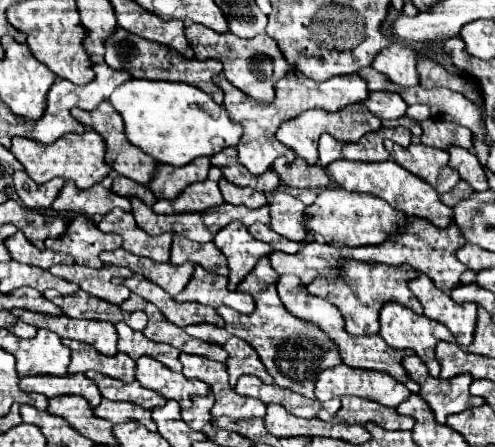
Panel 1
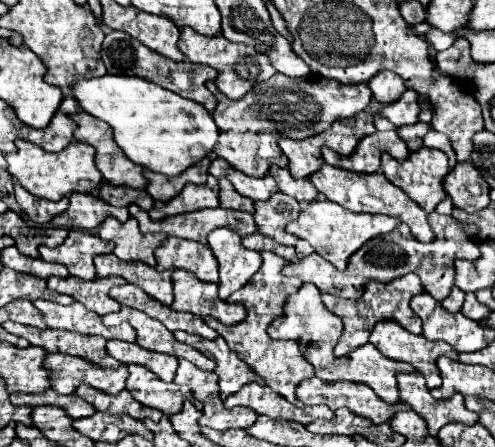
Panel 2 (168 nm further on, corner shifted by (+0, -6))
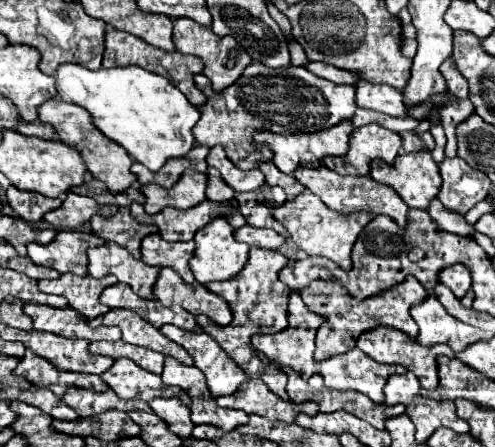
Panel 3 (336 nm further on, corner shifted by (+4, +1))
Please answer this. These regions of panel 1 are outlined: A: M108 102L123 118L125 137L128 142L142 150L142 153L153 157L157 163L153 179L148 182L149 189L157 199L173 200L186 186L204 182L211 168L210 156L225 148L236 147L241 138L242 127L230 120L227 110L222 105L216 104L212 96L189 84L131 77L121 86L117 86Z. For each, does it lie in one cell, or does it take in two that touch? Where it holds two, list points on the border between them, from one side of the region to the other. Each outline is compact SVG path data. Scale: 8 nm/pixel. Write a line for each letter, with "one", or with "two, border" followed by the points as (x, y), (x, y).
A: two, border (209, 157), (199, 156), (187, 164), (179, 166), (157, 163)

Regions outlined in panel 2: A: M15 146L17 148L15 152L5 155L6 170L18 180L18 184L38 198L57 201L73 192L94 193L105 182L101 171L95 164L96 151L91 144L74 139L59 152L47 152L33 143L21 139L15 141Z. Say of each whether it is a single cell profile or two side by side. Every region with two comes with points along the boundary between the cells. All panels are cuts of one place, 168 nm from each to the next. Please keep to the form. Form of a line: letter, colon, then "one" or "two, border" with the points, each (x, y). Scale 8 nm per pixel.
A: one

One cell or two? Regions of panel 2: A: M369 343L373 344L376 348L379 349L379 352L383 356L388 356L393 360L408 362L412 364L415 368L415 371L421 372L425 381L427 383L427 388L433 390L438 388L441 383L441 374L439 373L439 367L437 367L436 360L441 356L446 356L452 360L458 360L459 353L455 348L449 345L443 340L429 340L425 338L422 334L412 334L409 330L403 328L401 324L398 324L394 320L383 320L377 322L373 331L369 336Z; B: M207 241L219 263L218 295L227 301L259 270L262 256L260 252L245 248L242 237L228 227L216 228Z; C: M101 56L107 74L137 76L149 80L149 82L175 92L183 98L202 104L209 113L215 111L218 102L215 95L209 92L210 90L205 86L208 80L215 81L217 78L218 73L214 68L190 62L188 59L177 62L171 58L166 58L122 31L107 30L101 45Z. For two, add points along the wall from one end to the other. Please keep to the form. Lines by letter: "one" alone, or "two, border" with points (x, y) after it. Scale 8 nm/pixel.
A: one
B: one
C: one

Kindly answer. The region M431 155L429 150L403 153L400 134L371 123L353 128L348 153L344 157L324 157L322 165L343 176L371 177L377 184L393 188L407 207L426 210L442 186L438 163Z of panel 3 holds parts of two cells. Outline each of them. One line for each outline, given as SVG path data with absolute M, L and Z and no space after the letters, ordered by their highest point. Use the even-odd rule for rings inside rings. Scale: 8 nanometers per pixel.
M371 123L353 128L344 157L324 157L322 165L343 176L368 176L374 160L393 165L401 152L400 134Z
M429 150L414 153L398 154L393 165L386 164L380 160L374 160L370 165L368 177L371 177L377 184L386 185L393 188L403 202L411 209L428 209L431 200L436 198L441 190L442 180L439 173L438 163L433 161Z

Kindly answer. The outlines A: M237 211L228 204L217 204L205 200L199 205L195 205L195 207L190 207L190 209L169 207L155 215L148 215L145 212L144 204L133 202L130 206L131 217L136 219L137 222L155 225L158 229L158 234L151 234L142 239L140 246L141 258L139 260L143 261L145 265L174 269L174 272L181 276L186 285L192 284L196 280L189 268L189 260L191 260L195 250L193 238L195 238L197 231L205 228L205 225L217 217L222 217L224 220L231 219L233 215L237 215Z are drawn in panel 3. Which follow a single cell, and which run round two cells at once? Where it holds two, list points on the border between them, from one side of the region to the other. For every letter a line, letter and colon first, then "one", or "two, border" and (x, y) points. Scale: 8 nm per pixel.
A: two, border (157, 235), (170, 242), (192, 240)

